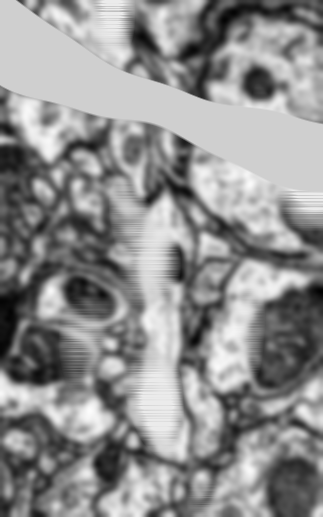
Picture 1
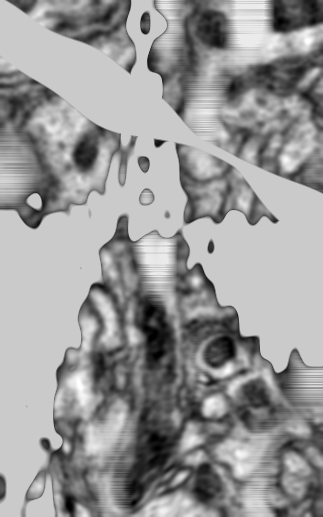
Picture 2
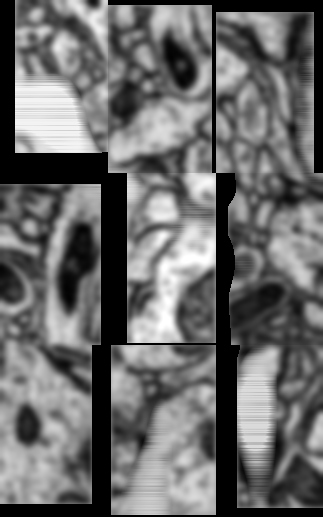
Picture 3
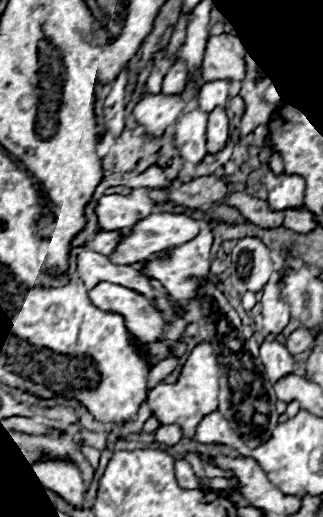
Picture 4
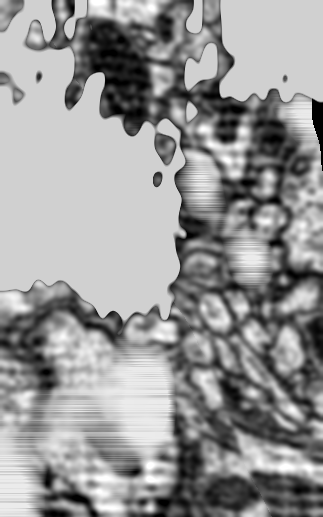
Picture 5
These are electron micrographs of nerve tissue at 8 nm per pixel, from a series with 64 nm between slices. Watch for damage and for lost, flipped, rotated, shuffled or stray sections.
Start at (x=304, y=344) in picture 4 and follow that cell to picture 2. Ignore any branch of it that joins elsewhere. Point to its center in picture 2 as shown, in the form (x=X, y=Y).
(x=216, y=428)

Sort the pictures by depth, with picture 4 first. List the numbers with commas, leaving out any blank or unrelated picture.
4, 5, 2, 3, 1

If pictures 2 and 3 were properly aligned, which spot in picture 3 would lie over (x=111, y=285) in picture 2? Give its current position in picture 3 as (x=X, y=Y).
(x=152, y=224)

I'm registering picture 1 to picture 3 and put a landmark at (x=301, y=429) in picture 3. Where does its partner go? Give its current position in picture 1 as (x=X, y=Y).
(x=31, y=298)

